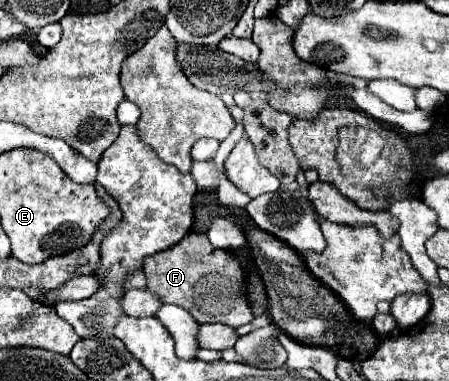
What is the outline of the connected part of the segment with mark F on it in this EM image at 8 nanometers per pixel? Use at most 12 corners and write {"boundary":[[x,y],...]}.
{"boundary":[[204,232],[144,260],[148,288],[198,324],[254,316],[244,272]]}

